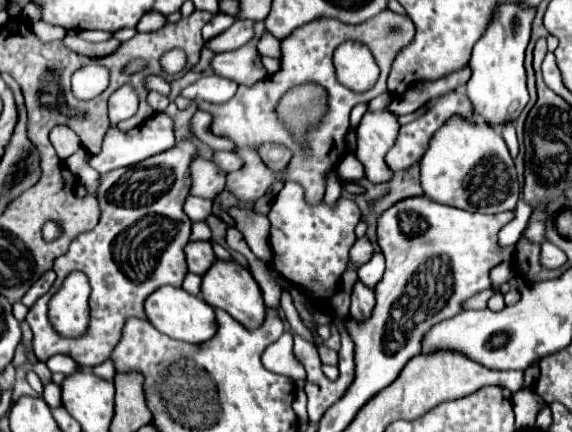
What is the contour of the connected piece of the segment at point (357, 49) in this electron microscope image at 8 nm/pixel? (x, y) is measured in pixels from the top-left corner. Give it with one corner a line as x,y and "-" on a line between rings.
346,41
334,51
338,81
352,91
366,91
378,79
378,65
364,43

